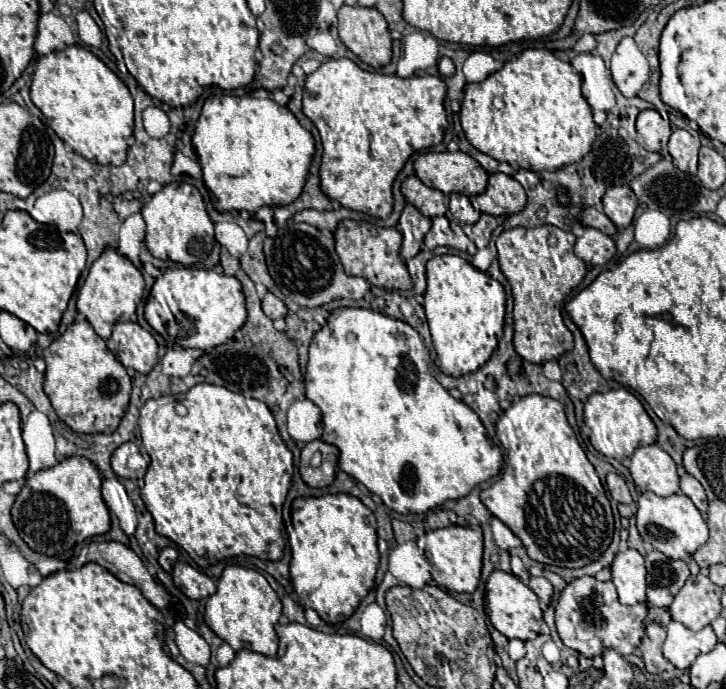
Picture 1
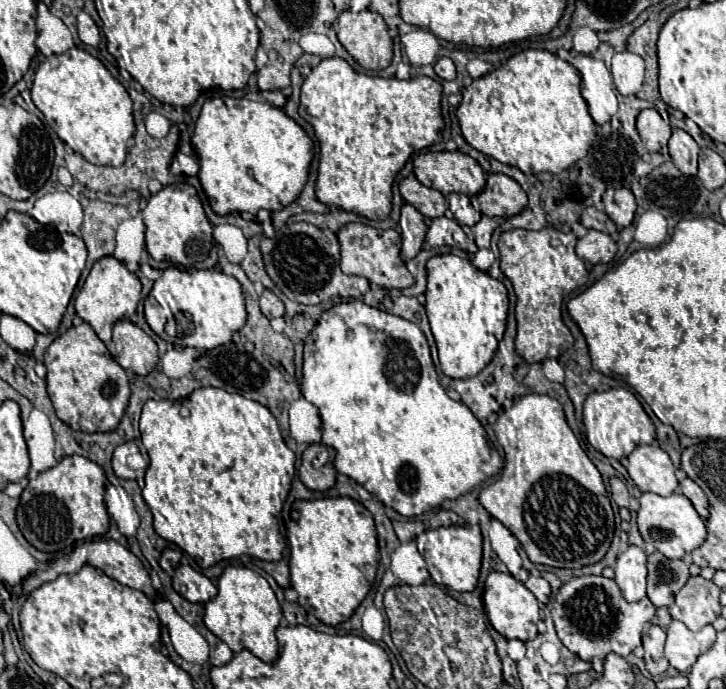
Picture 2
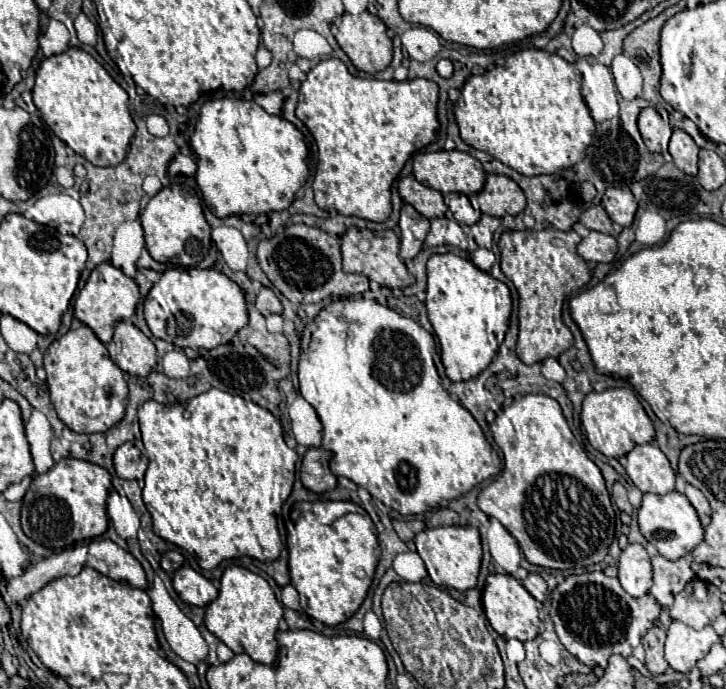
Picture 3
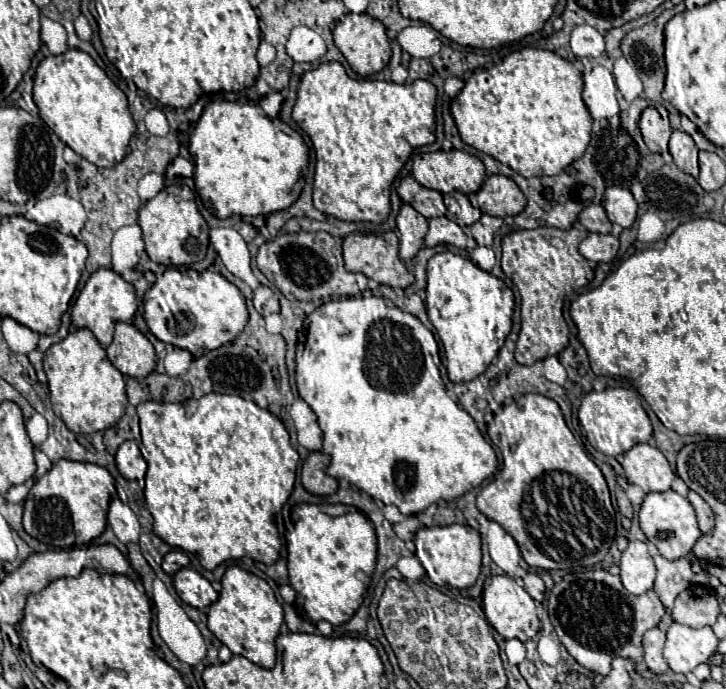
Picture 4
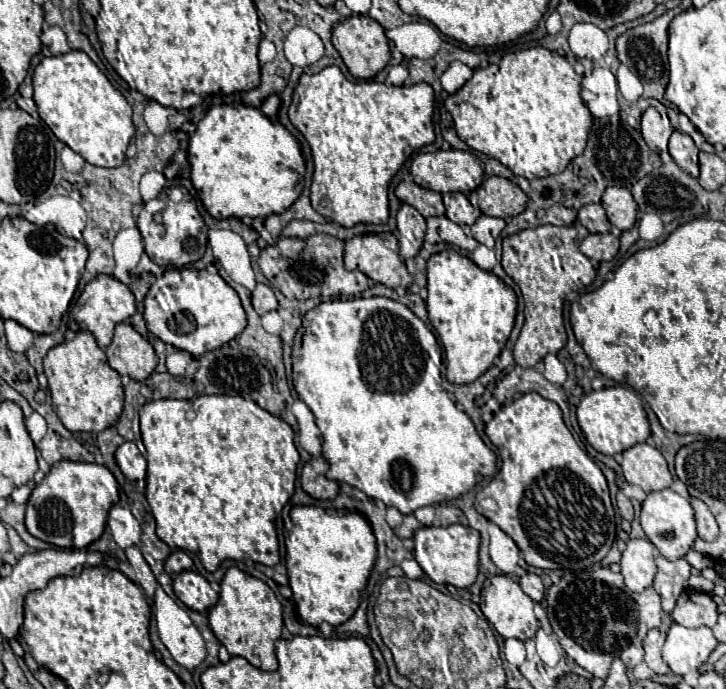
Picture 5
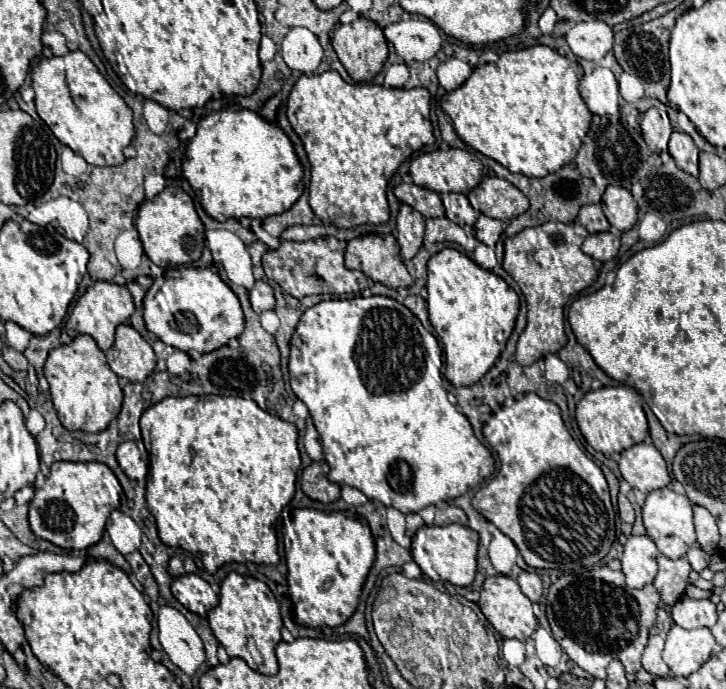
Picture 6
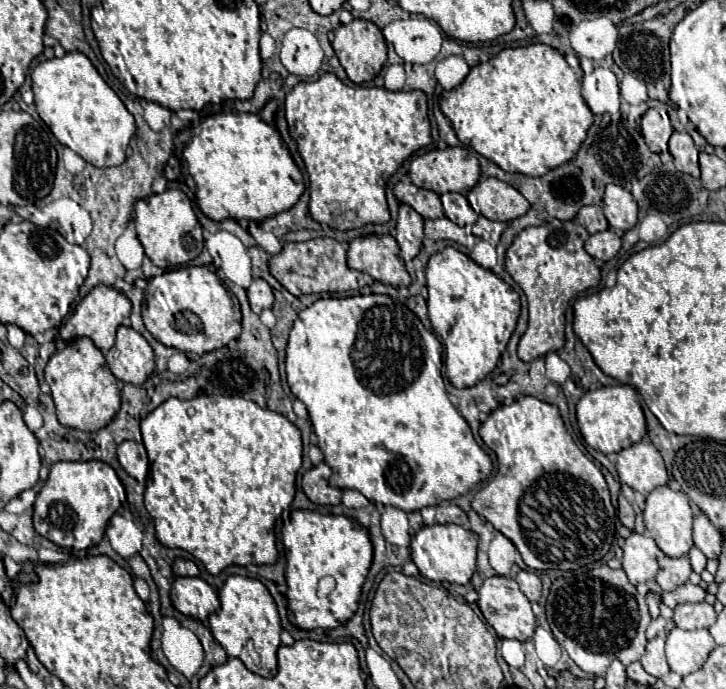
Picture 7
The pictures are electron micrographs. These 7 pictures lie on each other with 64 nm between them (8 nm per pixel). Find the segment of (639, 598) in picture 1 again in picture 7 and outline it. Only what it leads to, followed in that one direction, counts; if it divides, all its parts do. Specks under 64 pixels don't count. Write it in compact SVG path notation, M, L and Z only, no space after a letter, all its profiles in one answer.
M632 532L624 542L622 568L632 586L654 580L658 572L658 546L648 534Z

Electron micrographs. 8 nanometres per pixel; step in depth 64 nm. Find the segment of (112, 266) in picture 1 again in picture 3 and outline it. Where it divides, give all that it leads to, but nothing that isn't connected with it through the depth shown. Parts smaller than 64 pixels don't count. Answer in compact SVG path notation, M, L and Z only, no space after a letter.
M112 262L108 264L100 264L100 268L94 268L84 284L84 288L78 292L76 302L74 302L74 316L90 326L94 330L94 334L108 344L112 340L112 332L114 332L114 324L120 320L130 320L130 316L136 312L136 304L140 300L140 290L138 284L126 276L124 272L120 272L120 268L112 266Z

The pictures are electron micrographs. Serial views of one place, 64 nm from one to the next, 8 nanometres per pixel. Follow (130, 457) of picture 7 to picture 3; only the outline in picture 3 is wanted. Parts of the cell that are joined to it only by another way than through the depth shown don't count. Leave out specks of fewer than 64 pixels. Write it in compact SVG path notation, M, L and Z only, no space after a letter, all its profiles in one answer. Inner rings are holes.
M126 442L126 444L118 446L114 452L116 474L124 480L136 480L141 488L145 485L144 476L147 465L147 458L143 457L140 450L134 446L134 442ZM134 456L140 456L140 460L138 458L134 460Z

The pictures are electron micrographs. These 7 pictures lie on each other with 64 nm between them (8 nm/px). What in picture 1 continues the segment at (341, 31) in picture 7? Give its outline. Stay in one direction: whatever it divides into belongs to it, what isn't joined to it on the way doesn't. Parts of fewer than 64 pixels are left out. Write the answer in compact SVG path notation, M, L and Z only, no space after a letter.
M348 6L338 12L340 40L368 66L386 66L392 58L392 38L386 18L376 8Z

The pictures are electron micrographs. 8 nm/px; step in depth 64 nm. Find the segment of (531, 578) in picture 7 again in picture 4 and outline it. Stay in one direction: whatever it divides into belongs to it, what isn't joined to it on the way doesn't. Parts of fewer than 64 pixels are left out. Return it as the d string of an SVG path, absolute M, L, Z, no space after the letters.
M528 572L528 574L524 576L524 590L526 590L536 602L542 602L542 600L544 600L546 588L544 588L544 582L542 582L542 578L540 578L538 574Z

